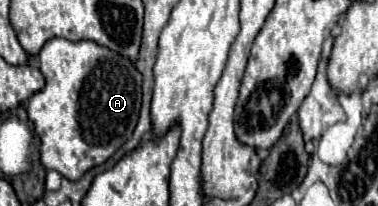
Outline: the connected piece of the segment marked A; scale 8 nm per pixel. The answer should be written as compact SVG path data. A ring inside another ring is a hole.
M61 37L49 39L37 55L39 69L45 75L45 87L37 91L27 105L29 119L41 139L41 163L45 169L55 169L63 177L75 181L91 167L105 163L133 133L141 109L141 73L131 59L97 45L95 41L67 41Z

